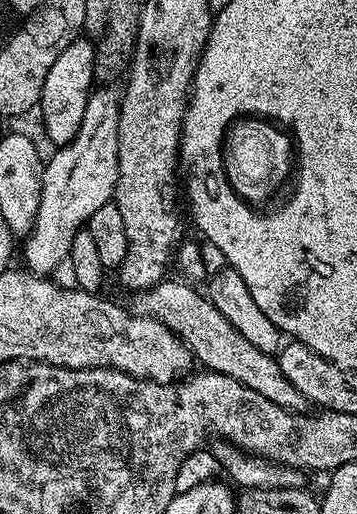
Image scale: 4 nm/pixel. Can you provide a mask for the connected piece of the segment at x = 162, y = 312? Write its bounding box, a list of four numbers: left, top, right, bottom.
[131,278,307,411]

